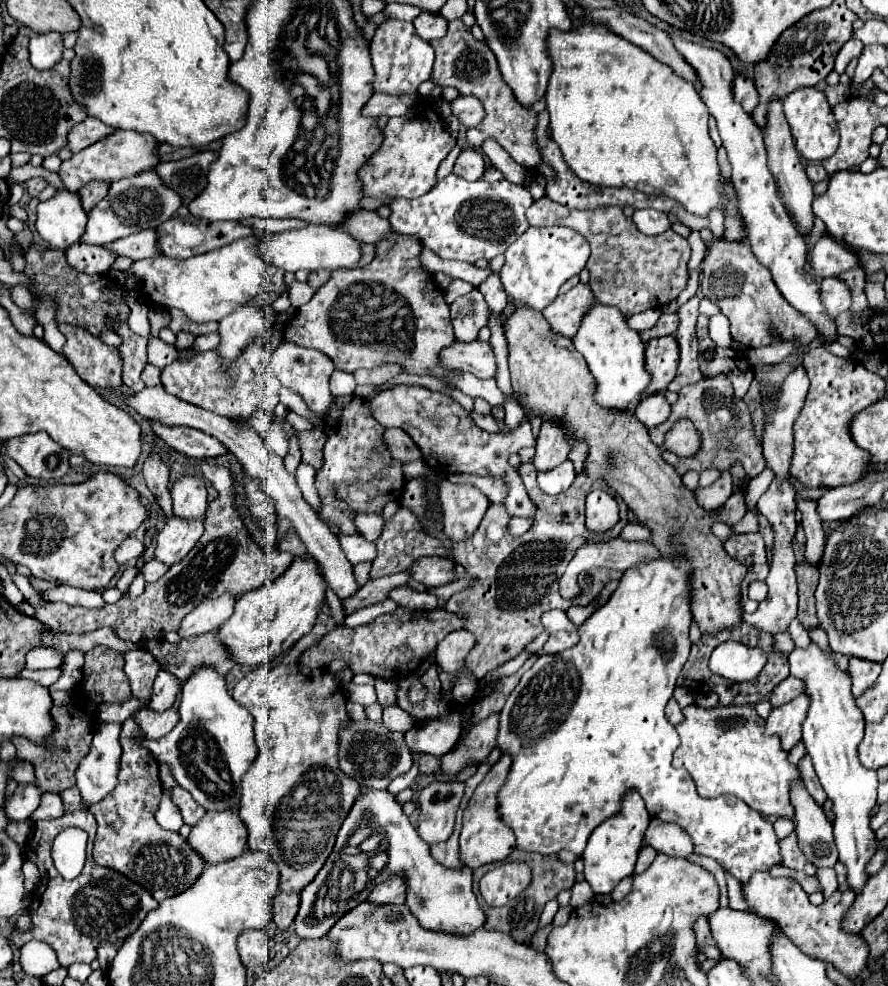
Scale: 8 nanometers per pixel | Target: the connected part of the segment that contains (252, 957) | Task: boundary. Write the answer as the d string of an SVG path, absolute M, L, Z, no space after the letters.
M245 931L237 937L237 951L245 967L257 967L269 961L269 935L267 931Z

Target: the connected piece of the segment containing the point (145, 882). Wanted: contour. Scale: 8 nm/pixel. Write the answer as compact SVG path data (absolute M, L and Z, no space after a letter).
M131 715L123 723L121 731L123 755L119 767L119 783L103 801L89 809L97 819L93 861L127 875L129 879L145 887L157 901L163 901L165 897L189 889L189 885L193 885L205 865L201 857L197 857L197 853L189 849L187 839L183 839L179 833L161 829L155 821L155 811L161 801L161 781L157 773L159 765L155 757L139 743L141 737L143 733L135 723L135 717Z

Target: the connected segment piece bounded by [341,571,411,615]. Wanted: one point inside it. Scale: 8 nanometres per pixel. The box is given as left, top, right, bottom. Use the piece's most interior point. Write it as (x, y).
(376, 590)

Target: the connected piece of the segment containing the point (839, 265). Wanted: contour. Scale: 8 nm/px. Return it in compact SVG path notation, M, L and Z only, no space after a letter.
M821 237L809 251L807 251L807 261L815 275L819 277L835 277L835 273L843 273L847 269L859 267L857 255L839 243L833 237Z

